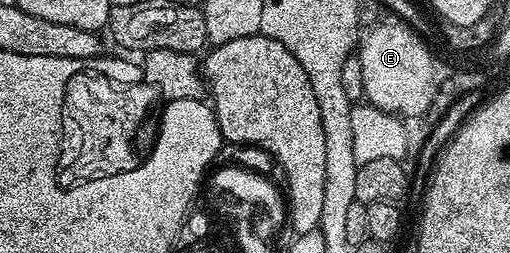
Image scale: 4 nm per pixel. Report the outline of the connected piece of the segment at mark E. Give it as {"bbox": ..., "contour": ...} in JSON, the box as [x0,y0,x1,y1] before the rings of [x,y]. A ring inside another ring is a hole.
{"bbox":[357,28,433,112],"contour":[[[381,28],[381,30],[377,30],[371,38],[369,38],[369,42],[365,44],[365,50],[357,50],[357,57],[361,62],[361,68],[363,68],[363,86],[365,96],[370,98],[374,103],[379,104],[386,112],[393,110],[400,111],[420,111],[425,109],[427,106],[427,102],[431,100],[431,96],[433,96],[433,64],[431,64],[431,58],[429,58],[432,53],[428,43],[423,42],[422,38],[418,35],[418,31],[416,29],[411,28],[410,30],[401,30],[401,28]]]}

